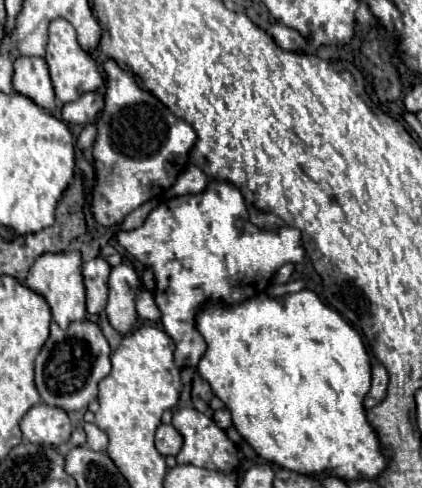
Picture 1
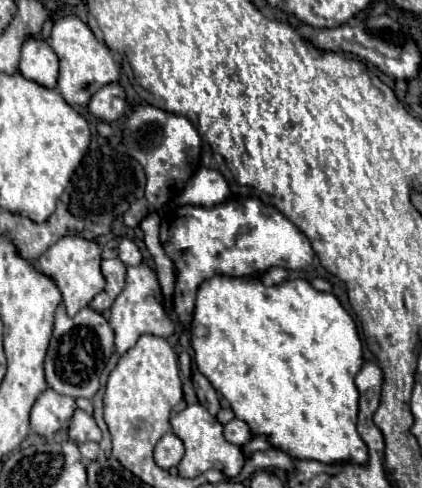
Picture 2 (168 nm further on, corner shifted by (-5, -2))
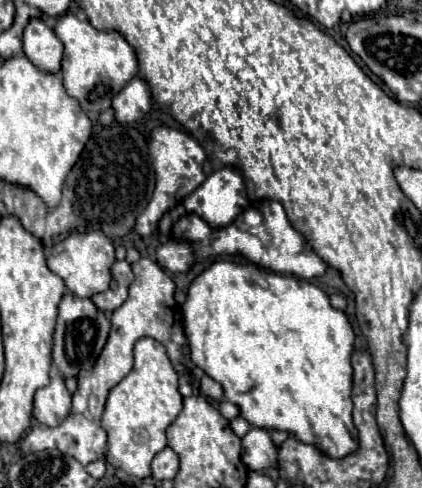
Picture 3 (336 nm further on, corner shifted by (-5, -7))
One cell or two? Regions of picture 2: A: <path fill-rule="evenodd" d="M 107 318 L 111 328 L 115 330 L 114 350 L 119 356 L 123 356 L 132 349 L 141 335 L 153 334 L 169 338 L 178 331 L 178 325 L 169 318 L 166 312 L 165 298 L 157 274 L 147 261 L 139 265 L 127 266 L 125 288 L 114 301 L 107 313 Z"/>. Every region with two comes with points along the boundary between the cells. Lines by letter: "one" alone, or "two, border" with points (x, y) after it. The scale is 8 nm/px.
A: one

